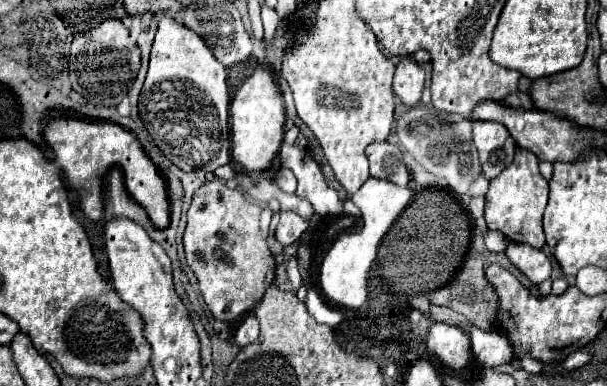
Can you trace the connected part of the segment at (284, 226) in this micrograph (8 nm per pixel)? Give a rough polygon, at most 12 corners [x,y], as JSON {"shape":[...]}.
{"shape":[[281,212],[275,238],[289,246],[307,230],[309,220]]}

